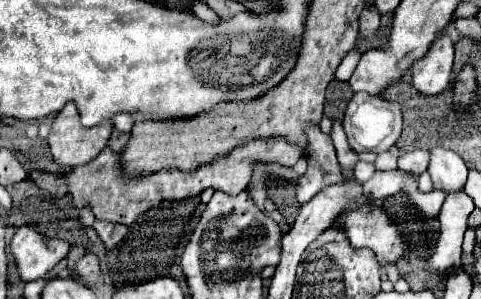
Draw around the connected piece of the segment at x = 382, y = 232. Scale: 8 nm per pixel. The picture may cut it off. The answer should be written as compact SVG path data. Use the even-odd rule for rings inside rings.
M368 204L340 214L334 230L344 232L354 248L370 248L380 262L396 262L408 252L400 230L390 222L386 212Z

